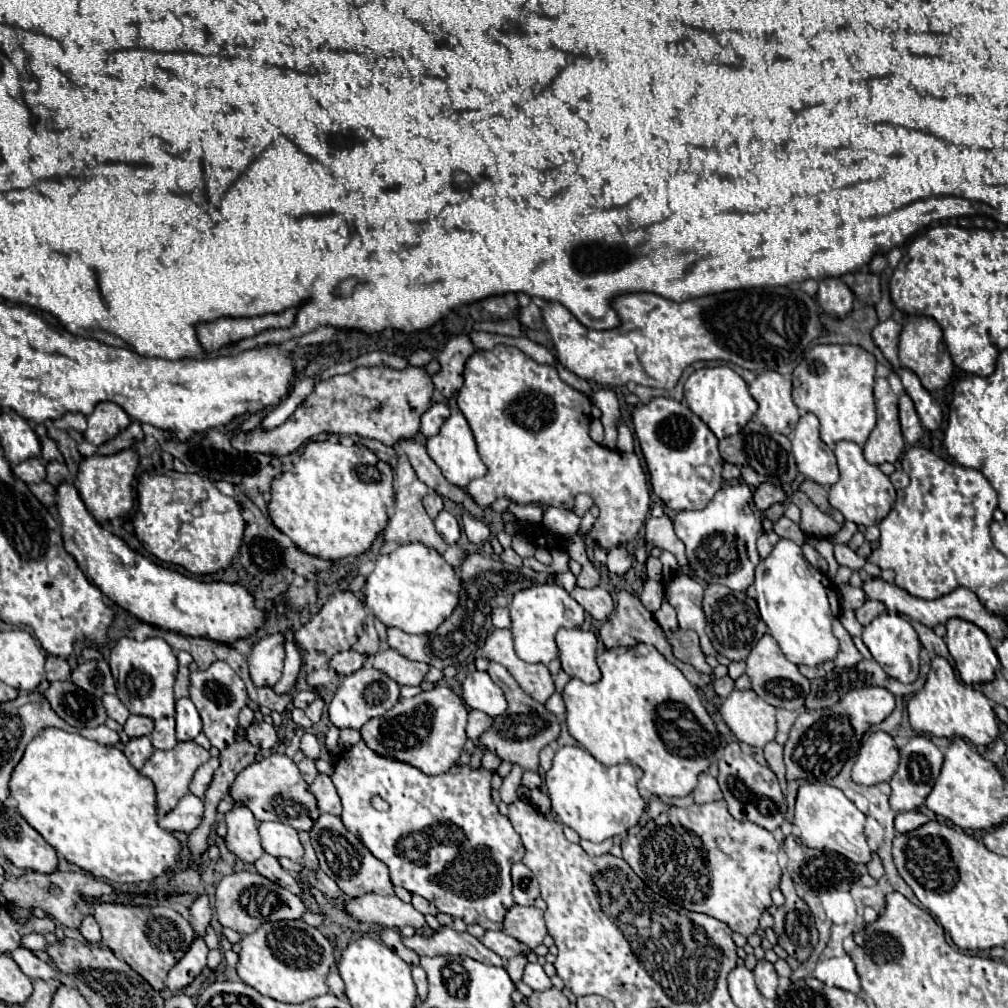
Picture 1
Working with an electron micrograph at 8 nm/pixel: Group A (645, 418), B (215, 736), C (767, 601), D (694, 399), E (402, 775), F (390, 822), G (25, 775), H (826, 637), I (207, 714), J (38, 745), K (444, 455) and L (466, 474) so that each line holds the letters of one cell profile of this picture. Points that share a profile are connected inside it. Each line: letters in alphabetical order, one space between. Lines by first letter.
A
B I
C H
D
E F
G J
K L

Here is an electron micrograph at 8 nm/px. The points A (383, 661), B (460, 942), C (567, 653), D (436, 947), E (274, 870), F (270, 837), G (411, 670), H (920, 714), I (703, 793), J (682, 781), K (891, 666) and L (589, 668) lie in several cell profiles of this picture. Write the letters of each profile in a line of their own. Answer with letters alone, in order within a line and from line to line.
A G
B D
C L
E
F
H
I
J
K

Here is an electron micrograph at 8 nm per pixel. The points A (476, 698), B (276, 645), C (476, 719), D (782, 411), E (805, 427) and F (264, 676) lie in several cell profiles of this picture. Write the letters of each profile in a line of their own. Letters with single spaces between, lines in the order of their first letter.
A
B F
C
D
E

